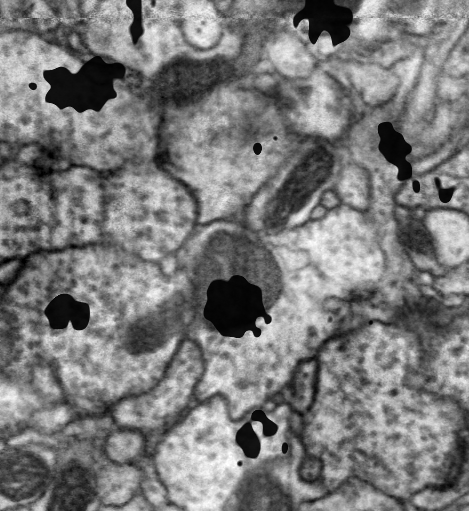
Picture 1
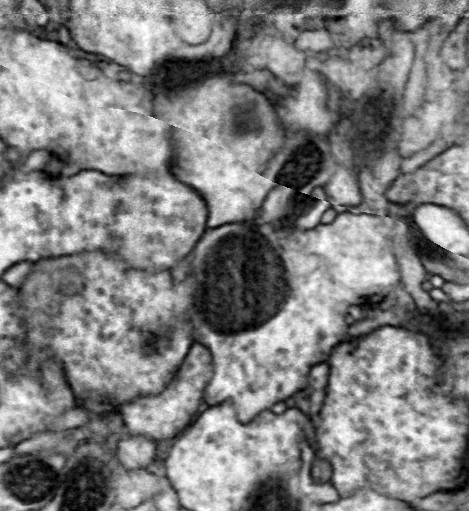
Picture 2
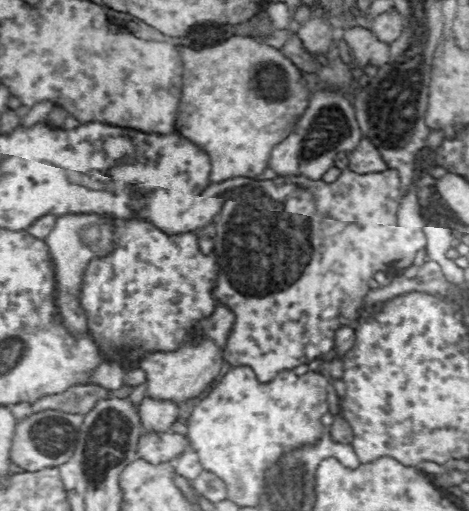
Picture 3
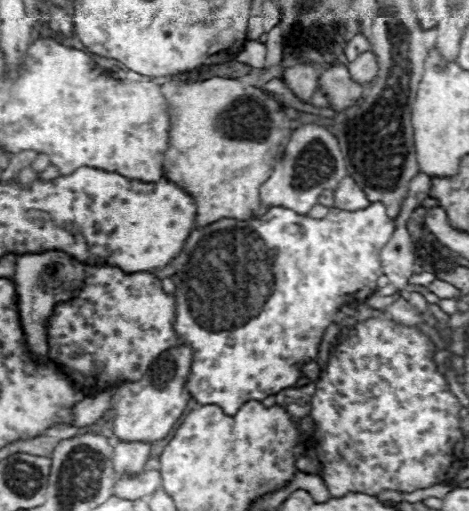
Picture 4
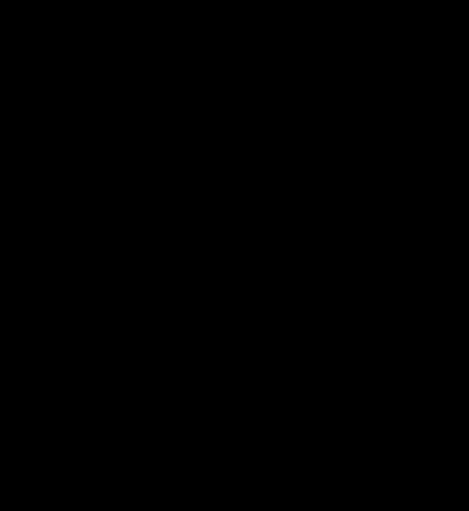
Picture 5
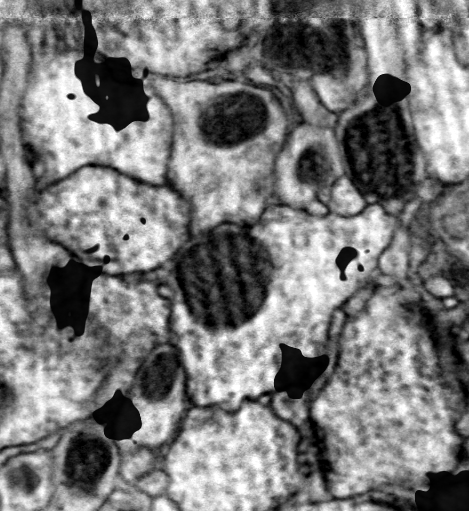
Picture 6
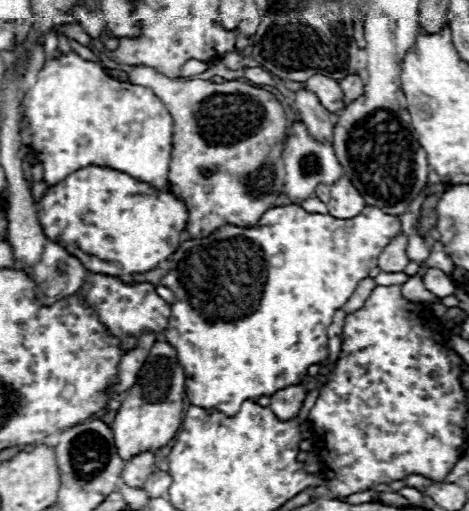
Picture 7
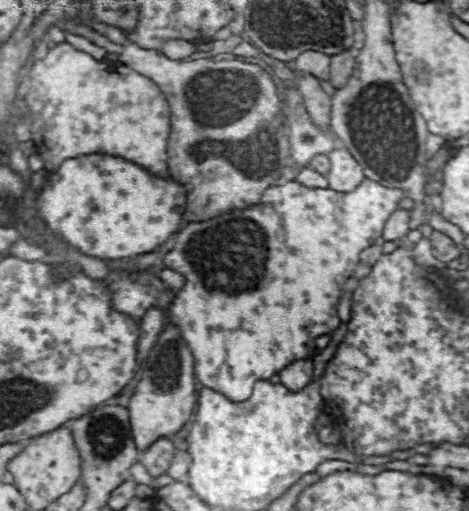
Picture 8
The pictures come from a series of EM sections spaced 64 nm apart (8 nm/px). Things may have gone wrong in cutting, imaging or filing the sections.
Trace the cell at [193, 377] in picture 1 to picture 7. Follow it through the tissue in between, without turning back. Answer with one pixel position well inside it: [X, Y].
[153, 411]

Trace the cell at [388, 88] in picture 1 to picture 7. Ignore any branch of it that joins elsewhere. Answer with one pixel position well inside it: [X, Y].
[328, 91]

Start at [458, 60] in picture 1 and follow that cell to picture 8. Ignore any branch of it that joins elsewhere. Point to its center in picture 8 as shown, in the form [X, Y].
[461, 2]

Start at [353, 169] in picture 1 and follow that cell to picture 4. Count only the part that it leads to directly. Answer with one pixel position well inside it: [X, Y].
[349, 197]

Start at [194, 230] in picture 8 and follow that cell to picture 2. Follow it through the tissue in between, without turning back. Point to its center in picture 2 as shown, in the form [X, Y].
[305, 280]

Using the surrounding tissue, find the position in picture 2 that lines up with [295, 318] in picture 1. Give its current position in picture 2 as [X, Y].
[305, 322]

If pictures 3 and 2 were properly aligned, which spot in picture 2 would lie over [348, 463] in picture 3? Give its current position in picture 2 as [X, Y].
[329, 499]

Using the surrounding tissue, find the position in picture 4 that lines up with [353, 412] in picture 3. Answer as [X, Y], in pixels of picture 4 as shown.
[322, 444]

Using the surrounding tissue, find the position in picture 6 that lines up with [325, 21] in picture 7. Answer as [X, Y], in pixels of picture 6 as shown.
[325, 21]

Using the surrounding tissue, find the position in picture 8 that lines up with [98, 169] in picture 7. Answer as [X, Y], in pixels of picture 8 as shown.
[97, 155]

